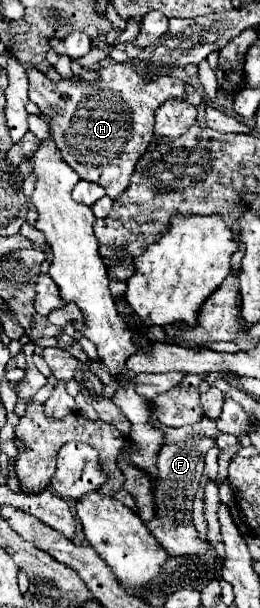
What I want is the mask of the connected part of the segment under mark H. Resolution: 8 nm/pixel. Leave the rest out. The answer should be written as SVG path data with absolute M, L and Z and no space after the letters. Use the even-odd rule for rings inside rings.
M124 64L100 68L100 80L96 82L52 82L34 66L26 68L26 74L30 80L30 100L40 106L42 114L54 120L50 132L64 160L80 178L100 184L110 198L120 196L128 188L134 166L150 144L156 108L164 100L186 96L182 80L172 76L158 76L158 80L150 80ZM82 96L84 110L80 108Z

